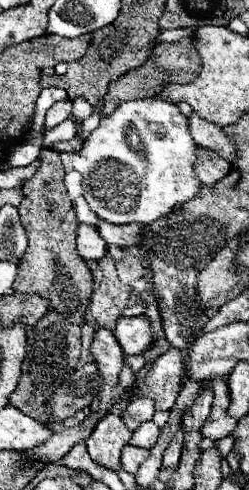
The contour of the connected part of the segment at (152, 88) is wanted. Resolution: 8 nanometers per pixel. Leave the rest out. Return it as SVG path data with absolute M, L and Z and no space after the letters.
M183 37L181 41L175 41L175 43L159 43L153 47L151 57L143 65L121 75L119 79L115 79L109 85L109 91L103 97L101 113L111 115L115 111L115 107L119 107L119 103L123 103L123 101L155 97L167 83L189 83L199 75L199 71L201 71L201 59L199 59L199 53L195 51L193 37Z

